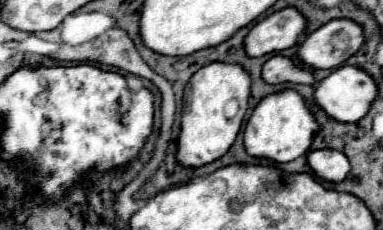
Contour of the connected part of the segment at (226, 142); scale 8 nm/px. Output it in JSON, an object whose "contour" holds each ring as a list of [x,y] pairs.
{"contour":[[[210,63],[198,69],[184,89],[176,159],[182,167],[202,167],[222,159],[232,147],[250,97],[250,75],[240,65]]]}

